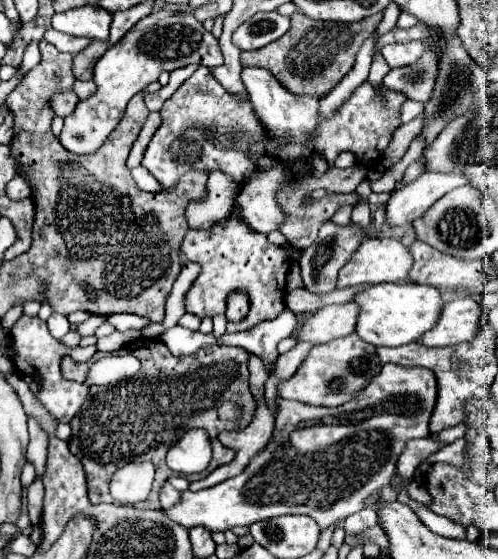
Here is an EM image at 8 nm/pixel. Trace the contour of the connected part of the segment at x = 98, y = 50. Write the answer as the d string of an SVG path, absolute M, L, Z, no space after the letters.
M91 42L85 50L81 50L77 56L75 56L75 62L73 62L73 74L75 78L79 80L93 80L93 68L97 64L97 60L105 54L107 50L107 42Z

